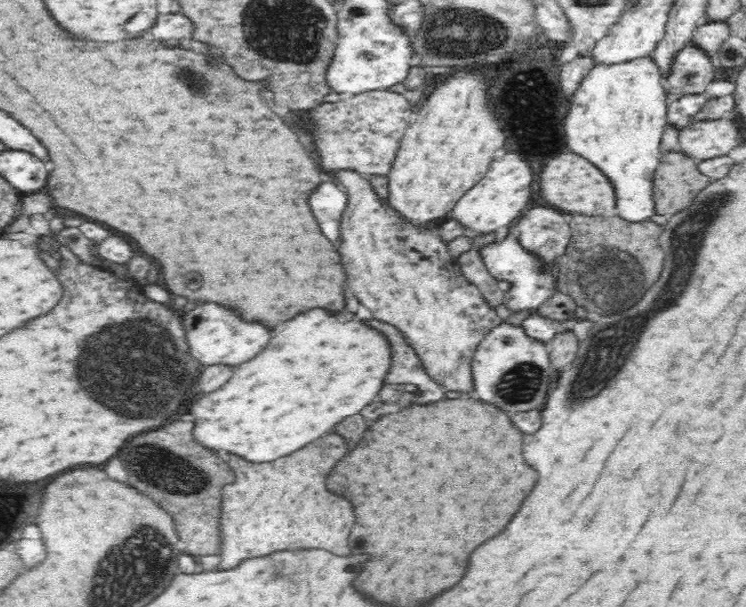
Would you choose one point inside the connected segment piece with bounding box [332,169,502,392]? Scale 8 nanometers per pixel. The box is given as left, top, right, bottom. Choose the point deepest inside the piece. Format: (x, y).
(402, 272)

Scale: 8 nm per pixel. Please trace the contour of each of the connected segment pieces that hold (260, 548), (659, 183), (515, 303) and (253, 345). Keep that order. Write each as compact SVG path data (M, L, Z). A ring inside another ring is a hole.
M326 432L318 440L272 462L256 464L238 455L228 454L227 463L234 470L236 482L224 485L220 497L220 568L232 568L246 558L264 556L272 550L288 550L296 546L324 548L336 556L348 556L348 532L354 524L354 512L344 496L332 494L326 488L326 476L322 474L326 464L324 460L328 460L328 456L338 460L344 452L348 452L344 444L346 442L340 434Z
M682 150L662 151L657 167L653 172L653 199L656 214L672 216L675 212L687 207L693 201L696 193L712 182L698 170L697 163L698 160Z
M514 230L502 240L493 240L482 245L477 253L484 263L486 270L492 278L500 282L508 282L510 288L503 292L503 304L511 311L518 312L529 310L534 312L541 304L544 304L554 293L557 292L558 280L552 270L546 269L546 263L540 255L526 250L519 241Z
M204 302L194 306L190 312L181 314L190 354L194 359L198 359L202 366L216 363L236 366L262 352L272 338L272 330L266 324L244 320L240 312L232 306Z

